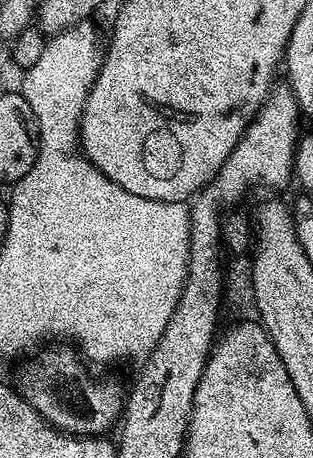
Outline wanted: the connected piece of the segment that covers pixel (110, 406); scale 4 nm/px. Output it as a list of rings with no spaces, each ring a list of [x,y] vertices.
[[[70,346],[67,347],[49,348],[32,365],[31,372],[17,383],[18,390],[32,409],[59,431],[67,435],[106,436],[107,430],[120,422],[125,406],[125,391],[111,379],[91,383],[88,364]]]

